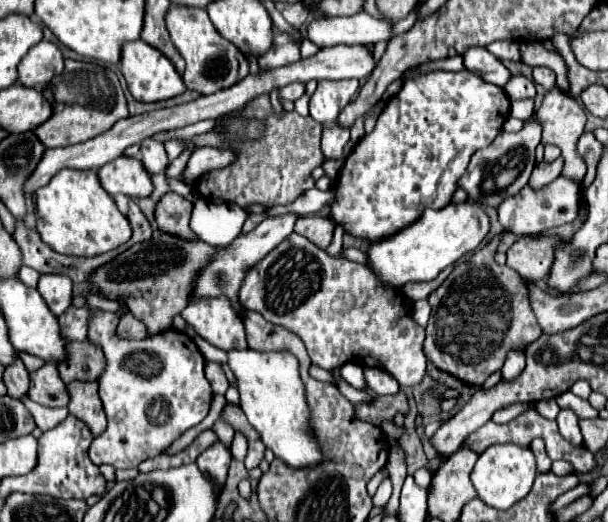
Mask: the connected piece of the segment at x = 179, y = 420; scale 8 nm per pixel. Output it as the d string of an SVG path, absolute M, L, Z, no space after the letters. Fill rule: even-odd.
M89 309L89 335L87 339L103 349L105 369L99 375L99 397L103 401L103 409L107 413L107 429L97 435L89 447L89 459L95 465L111 465L115 469L137 469L137 465L149 457L161 455L171 447L171 443L201 423L209 411L209 403L213 397L211 385L203 373L205 359L199 353L193 339L185 337L181 331L167 329L165 333L157 333L143 341L131 341L117 335L119 317L117 313Z

